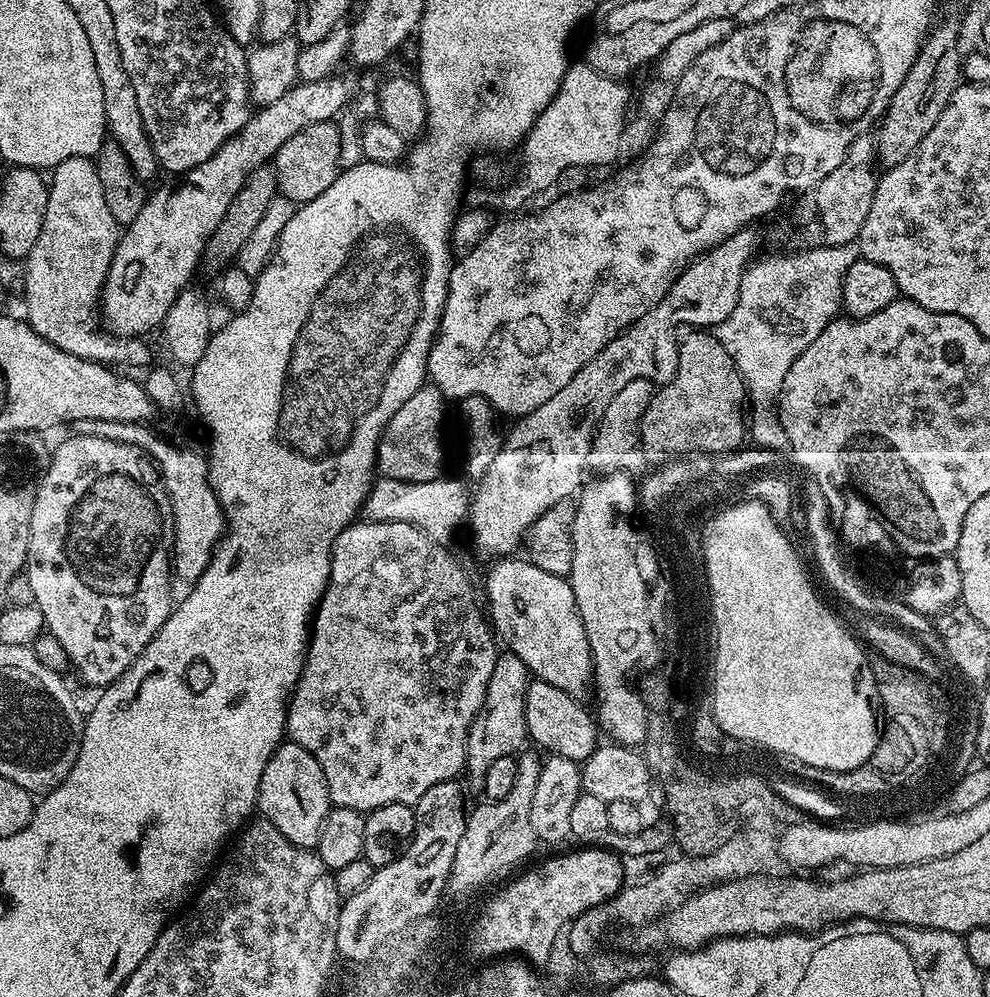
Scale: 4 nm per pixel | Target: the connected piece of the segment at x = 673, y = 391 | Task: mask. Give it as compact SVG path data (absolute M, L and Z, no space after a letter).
M692 330L688 337L680 344L680 353L675 353L674 363L676 373L669 384L657 387L652 393L650 406L646 406L646 414L640 420L640 444L642 452L645 452L652 460L668 460L671 456L688 456L691 452L708 452L707 454L717 454L725 452L735 452L746 440L746 385L744 379L740 377L740 371L734 366L730 354L726 354L723 346L716 341L715 335L708 330Z

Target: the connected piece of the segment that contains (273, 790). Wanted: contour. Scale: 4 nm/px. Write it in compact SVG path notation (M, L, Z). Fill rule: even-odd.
M291 742L281 743L272 753L266 770L262 770L262 782L258 786L256 808L259 815L269 820L294 846L315 849L322 834L322 822L330 807L328 783L322 774L322 766L302 746Z

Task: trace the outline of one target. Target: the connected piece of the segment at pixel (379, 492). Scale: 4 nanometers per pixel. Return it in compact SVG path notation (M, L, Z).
M380 476L364 500L363 519L374 522L410 522L418 526L418 530L430 534L434 542L451 545L452 535L460 527L465 527L470 511L470 488L468 492L469 485L463 479L460 480L441 478L430 482L406 482Z

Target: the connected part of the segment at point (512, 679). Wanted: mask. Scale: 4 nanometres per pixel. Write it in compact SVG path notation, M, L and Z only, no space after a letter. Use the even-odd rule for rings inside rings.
M509 651L497 655L494 674L490 674L490 682L486 686L486 698L468 731L466 772L472 775L476 790L483 789L486 770L490 770L498 758L516 756L525 747L528 740L526 690L529 683L530 673L522 658Z

